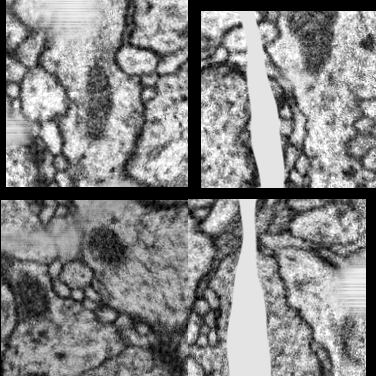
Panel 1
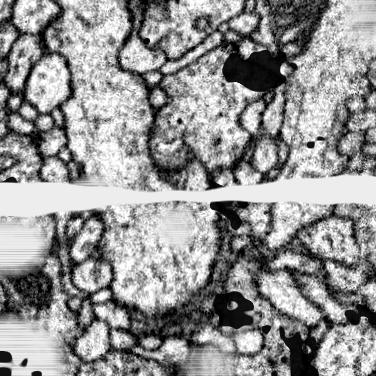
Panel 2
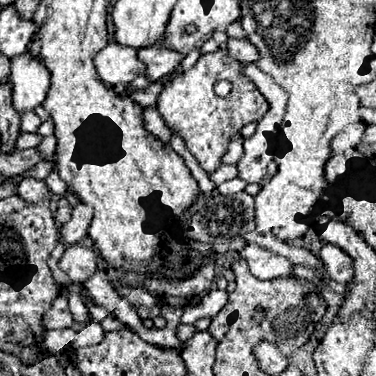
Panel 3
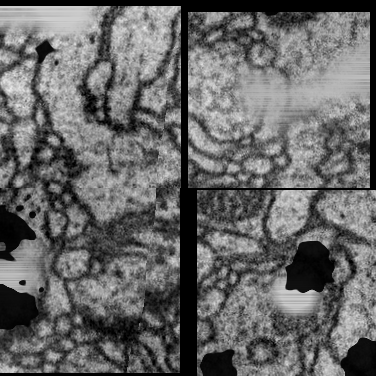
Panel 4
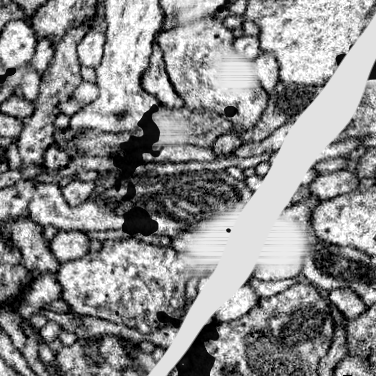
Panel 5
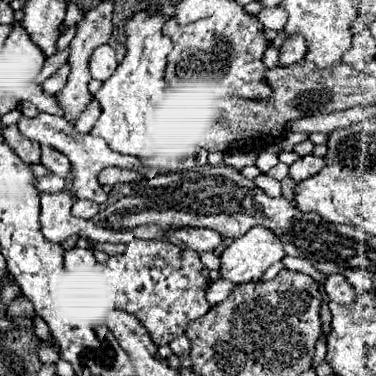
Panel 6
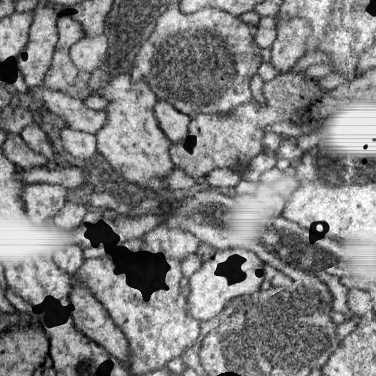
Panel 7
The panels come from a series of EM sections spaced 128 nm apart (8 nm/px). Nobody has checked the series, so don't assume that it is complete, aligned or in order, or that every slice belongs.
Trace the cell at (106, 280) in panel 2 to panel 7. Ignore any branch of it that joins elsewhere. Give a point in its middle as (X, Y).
(69, 258)

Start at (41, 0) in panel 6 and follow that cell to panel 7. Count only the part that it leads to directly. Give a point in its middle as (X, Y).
(35, 60)

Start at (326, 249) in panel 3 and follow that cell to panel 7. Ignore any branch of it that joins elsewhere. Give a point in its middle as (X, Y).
(359, 302)

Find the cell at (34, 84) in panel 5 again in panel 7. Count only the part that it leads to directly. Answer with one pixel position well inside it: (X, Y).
(62, 72)

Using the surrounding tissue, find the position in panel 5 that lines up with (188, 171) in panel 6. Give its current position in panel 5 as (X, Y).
(180, 176)

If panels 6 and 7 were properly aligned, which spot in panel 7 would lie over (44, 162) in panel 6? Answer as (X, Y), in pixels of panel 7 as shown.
(35, 160)

